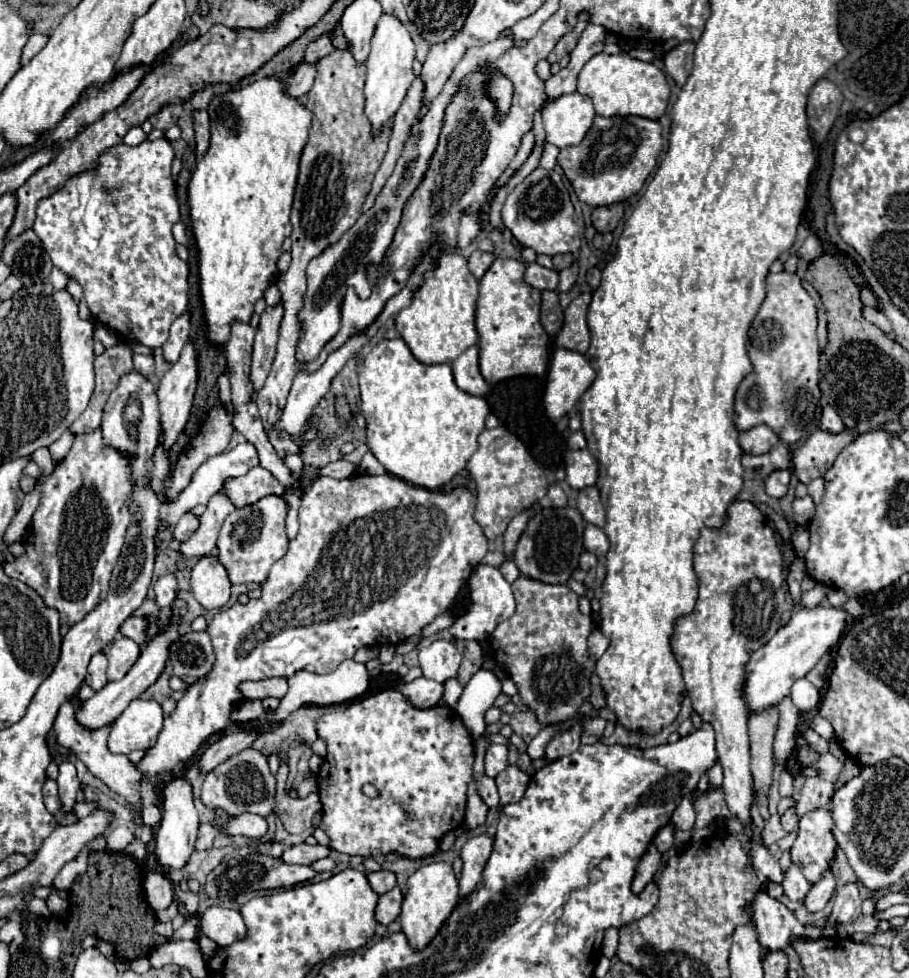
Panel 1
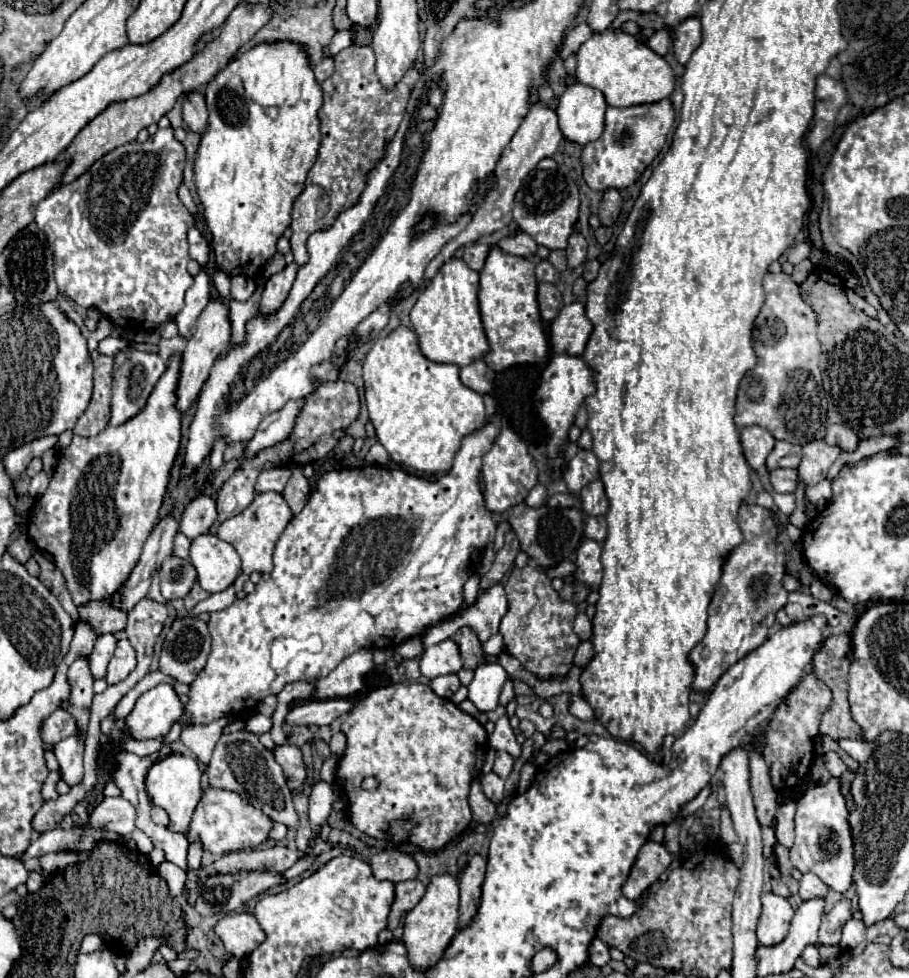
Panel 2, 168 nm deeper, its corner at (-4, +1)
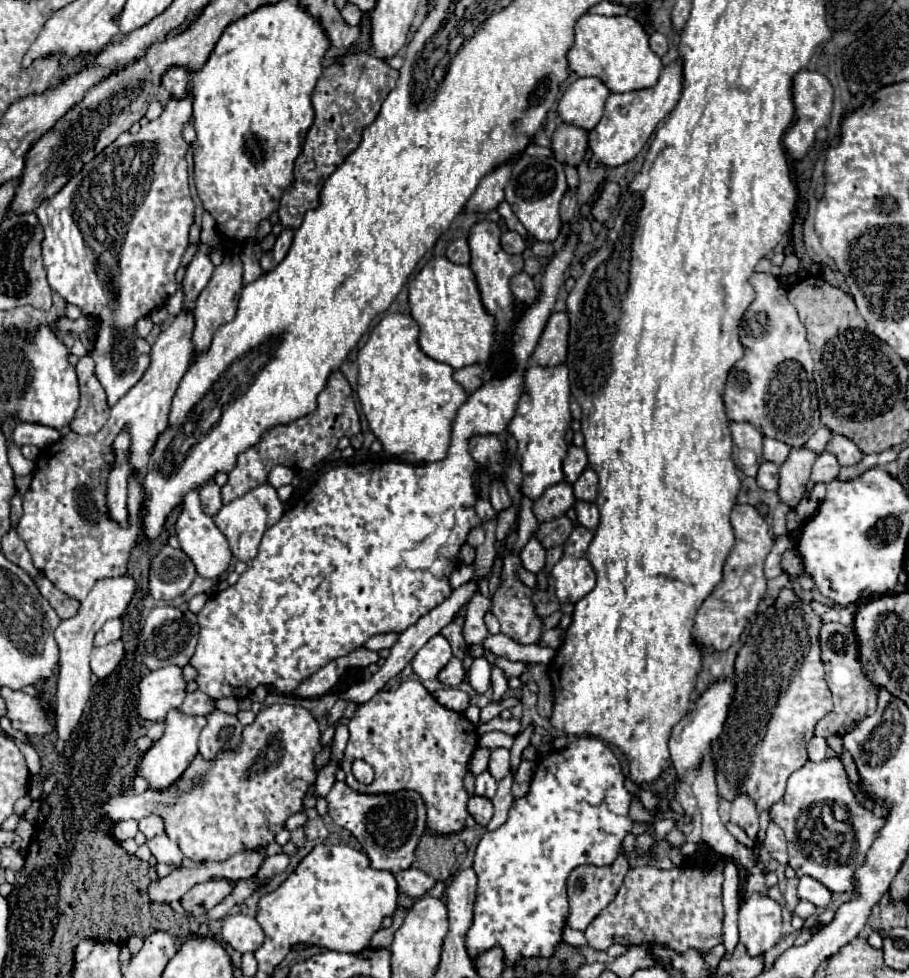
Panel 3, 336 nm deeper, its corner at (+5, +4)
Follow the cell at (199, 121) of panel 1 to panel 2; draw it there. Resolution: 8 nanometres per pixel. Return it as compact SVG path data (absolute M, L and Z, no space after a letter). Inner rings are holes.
M191 91L183 97L183 121L195 133L203 133L207 127L207 105L199 91Z

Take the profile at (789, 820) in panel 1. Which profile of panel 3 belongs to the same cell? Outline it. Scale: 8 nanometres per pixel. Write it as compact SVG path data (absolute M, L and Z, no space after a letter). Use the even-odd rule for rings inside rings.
M770 822L768 830L766 830L764 846L766 846L766 850L770 852L772 858L776 858L780 864L786 864L786 860L788 860L788 854L786 854L786 836L784 836L784 830L778 824Z

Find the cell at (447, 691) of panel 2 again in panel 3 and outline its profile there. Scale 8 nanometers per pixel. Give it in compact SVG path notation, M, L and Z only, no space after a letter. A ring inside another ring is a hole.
M452 658L446 668L438 674L438 680L446 686L458 686L464 678L464 668L462 668L462 662L458 658Z

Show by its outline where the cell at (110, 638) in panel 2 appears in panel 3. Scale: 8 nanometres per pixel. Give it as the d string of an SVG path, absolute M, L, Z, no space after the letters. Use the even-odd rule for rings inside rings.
M108 620L96 634L94 646L106 646L112 640L118 640L122 634L122 622L120 620Z

